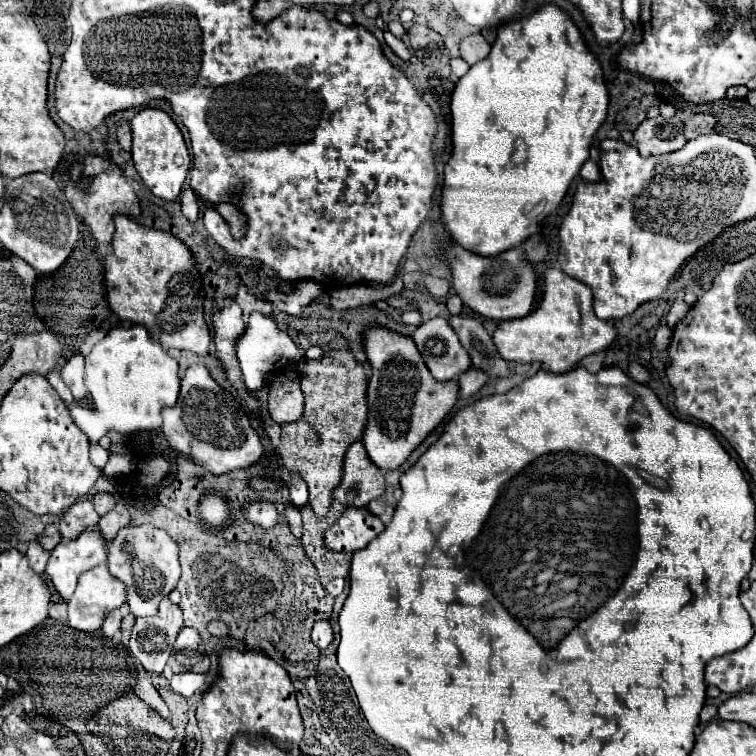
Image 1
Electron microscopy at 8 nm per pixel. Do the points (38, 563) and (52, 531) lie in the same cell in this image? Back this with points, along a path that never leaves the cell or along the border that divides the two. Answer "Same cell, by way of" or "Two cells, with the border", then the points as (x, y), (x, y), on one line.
Two cells, with the border (37, 539), (39, 545), (42, 546), (44, 550), (47, 550), (50, 553)

